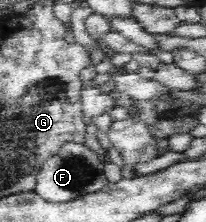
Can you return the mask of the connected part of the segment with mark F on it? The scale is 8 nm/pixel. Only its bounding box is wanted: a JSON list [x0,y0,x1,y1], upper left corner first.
[34,141,108,203]

